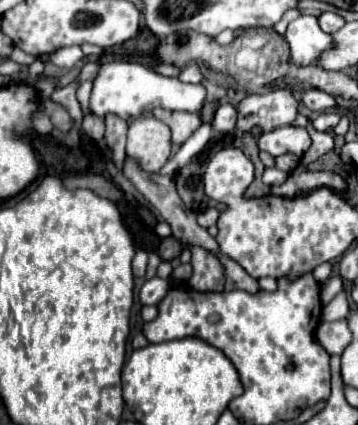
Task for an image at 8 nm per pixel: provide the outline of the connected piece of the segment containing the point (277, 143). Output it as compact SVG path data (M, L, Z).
M292 125L268 131L258 139L258 147L262 151L268 151L272 157L280 157L284 153L302 157L310 145L312 145L312 139L308 131L304 127L292 127Z

